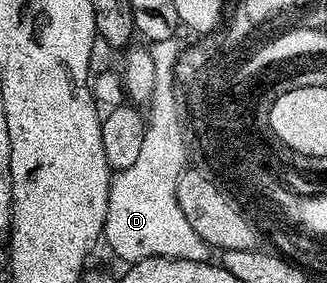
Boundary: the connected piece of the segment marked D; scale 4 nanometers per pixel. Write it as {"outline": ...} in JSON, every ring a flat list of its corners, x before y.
{"outline":[[172,38,149,43,148,49,155,69,155,83,148,103,148,117,144,144,140,156,128,168,113,175,108,192,108,212,104,242,114,249,118,258,133,264,145,258,179,258,193,262,205,262,211,257,211,247,188,224,184,211,176,200,176,184,186,169,182,166,182,139,179,135,177,104,180,101,176,89,174,69,176,52,182,52,183,43,172,44]]}

